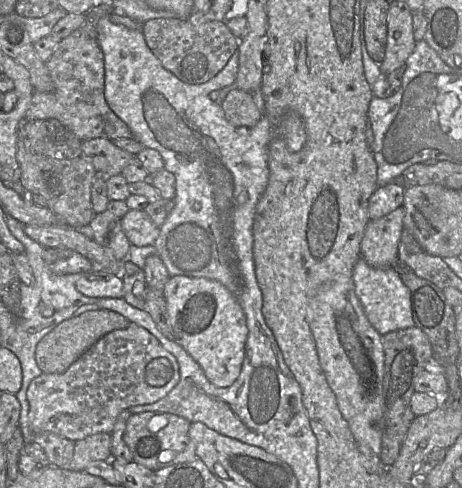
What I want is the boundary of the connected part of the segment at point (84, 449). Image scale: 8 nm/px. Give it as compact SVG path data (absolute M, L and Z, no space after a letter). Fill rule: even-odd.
M97 433L76 441L73 458L67 468L84 471L93 461L111 461L111 443L111 433Z

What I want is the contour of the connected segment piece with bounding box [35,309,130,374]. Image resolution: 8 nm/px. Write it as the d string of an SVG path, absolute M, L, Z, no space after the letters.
M108 309L88 311L59 323L37 344L35 358L38 367L46 374L64 373L85 351L107 333L124 329L129 319L120 313Z

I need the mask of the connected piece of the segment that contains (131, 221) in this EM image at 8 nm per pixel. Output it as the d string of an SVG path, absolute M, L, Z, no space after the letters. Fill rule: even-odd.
M129 209L121 218L121 225L129 242L139 247L153 245L160 233L145 210Z

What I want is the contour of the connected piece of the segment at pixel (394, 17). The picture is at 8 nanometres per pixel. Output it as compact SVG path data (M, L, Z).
M390 1L385 56L383 61L379 63L383 75L387 75L406 64L415 45L413 12L405 2Z

